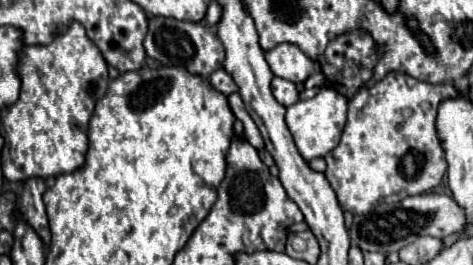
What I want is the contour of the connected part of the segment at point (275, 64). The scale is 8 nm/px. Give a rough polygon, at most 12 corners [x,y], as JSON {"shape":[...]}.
{"shape":[[282,43],[266,51],[276,77],[304,83],[316,61]]}

